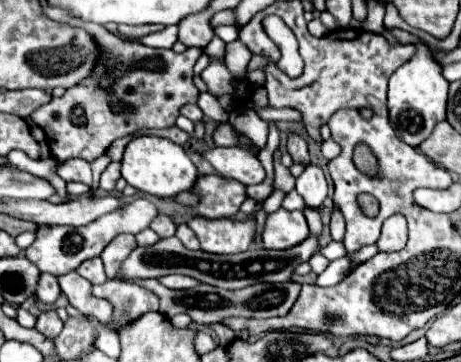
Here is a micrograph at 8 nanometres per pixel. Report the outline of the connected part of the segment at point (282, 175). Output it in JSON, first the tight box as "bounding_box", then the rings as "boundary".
{"bounding_box":[273,152,295,194],"boundary":[[[275,152],[275,178],[273,178],[273,190],[281,190],[285,194],[289,194],[295,188],[295,178],[291,176],[291,172],[279,162],[281,152]]]}

